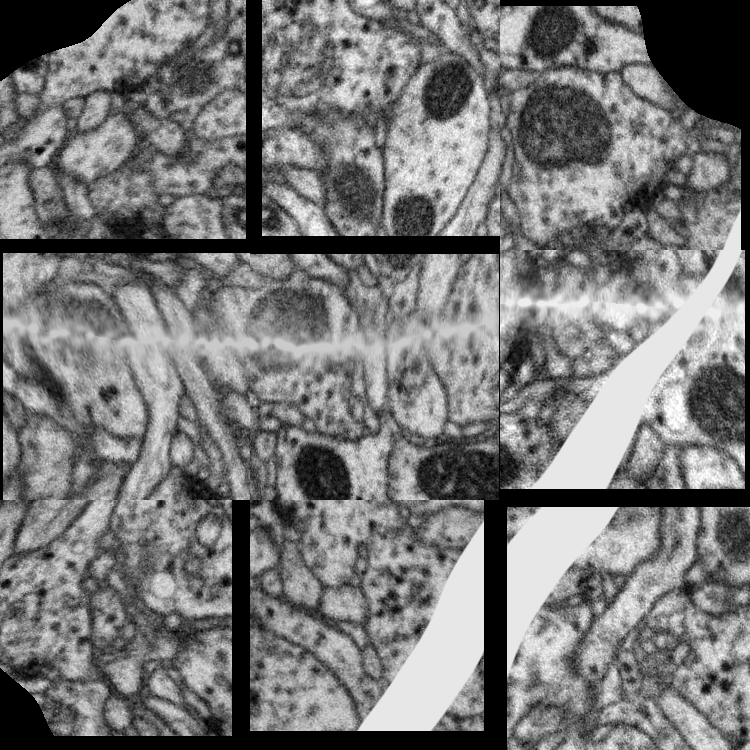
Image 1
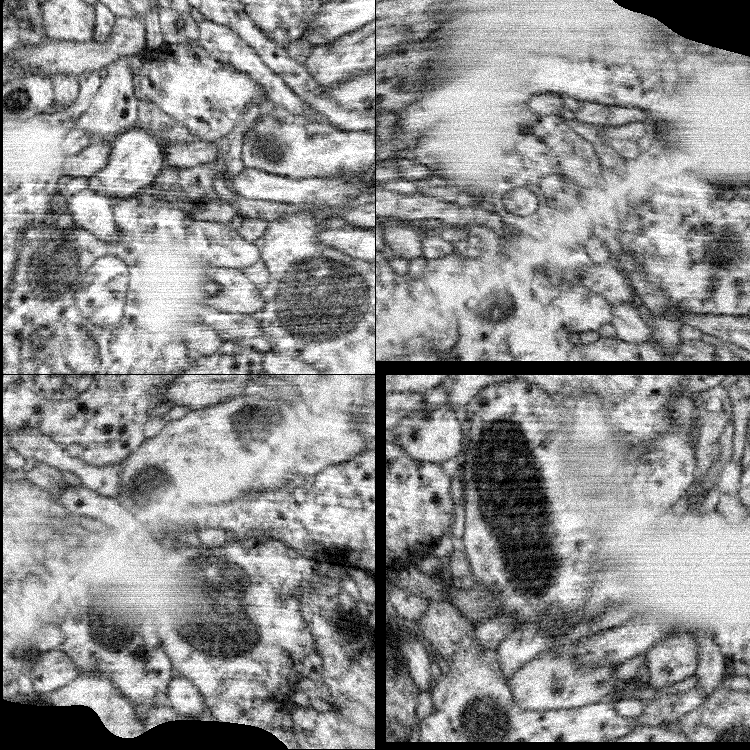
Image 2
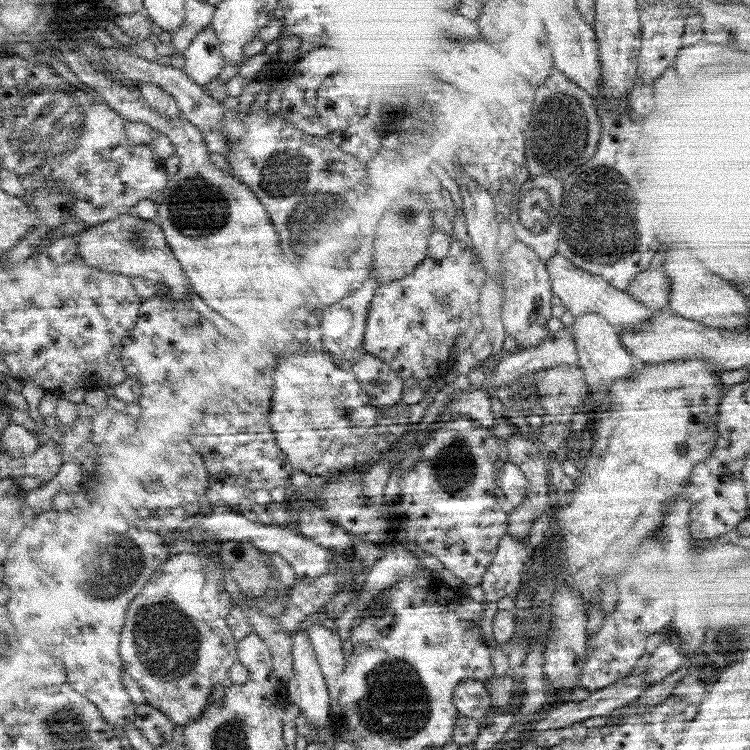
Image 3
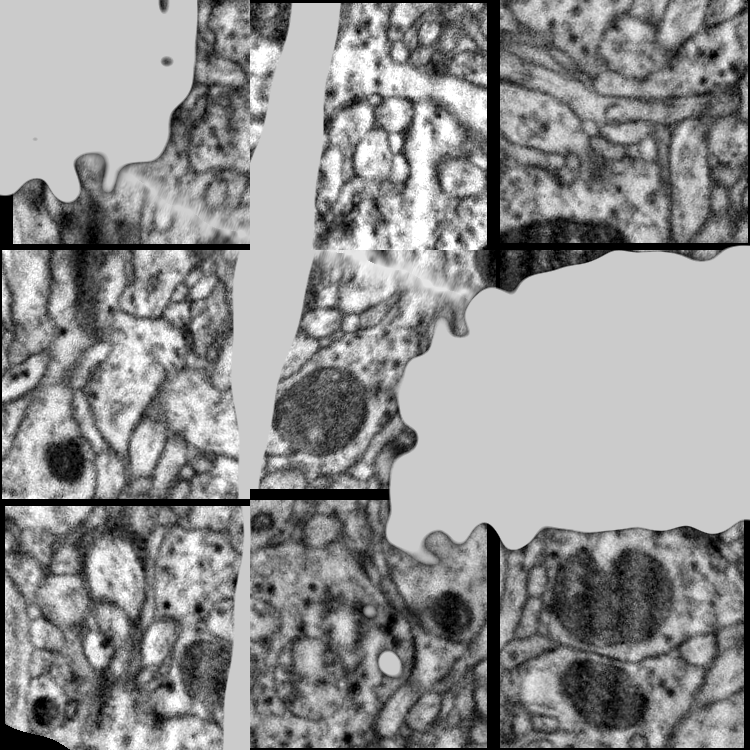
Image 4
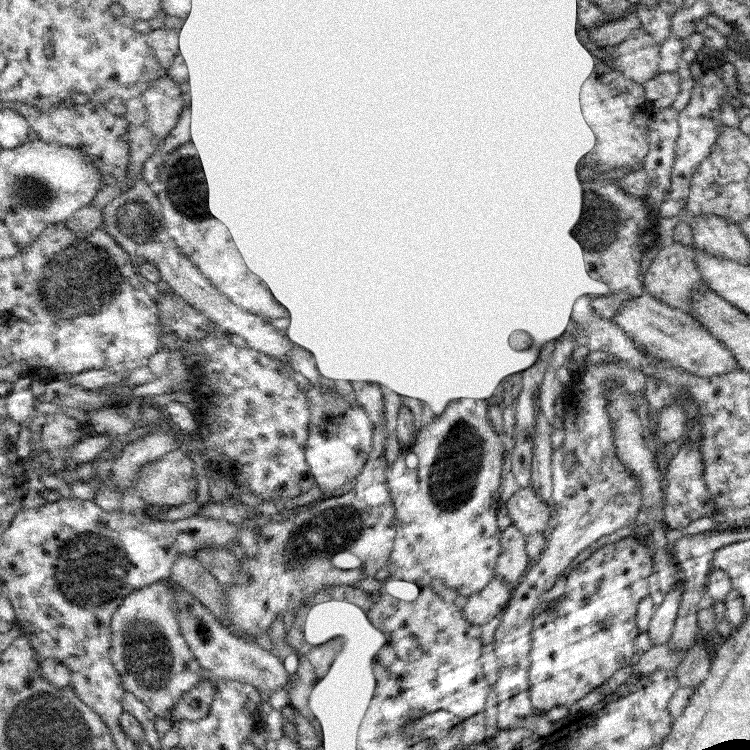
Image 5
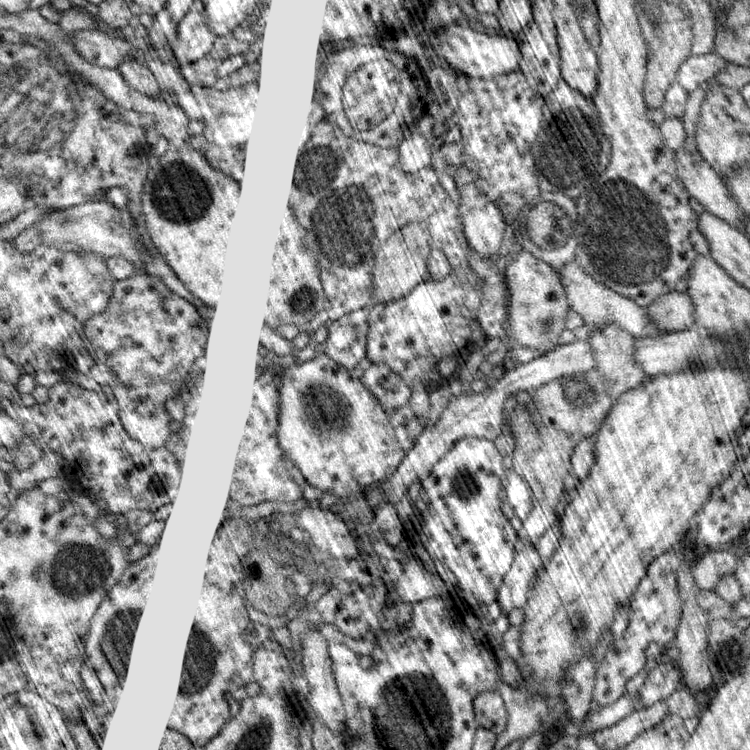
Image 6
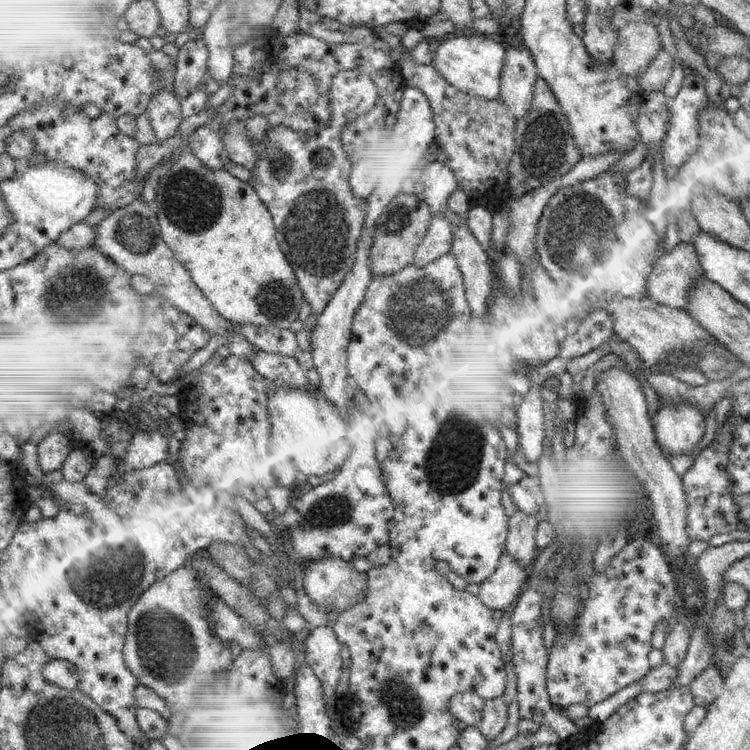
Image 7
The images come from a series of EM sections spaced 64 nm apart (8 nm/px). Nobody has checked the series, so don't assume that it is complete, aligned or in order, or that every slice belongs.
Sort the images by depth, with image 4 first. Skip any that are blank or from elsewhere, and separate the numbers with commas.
4, 2, 1, 5, 7, 3, 6

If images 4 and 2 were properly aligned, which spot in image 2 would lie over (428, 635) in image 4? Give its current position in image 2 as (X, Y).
(125, 471)

